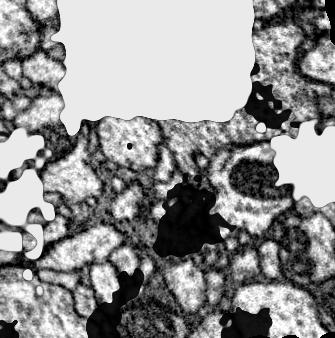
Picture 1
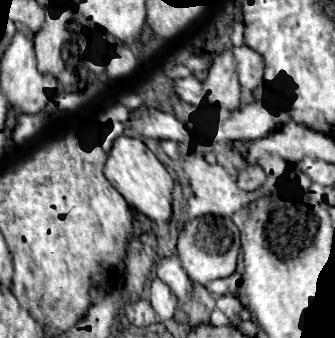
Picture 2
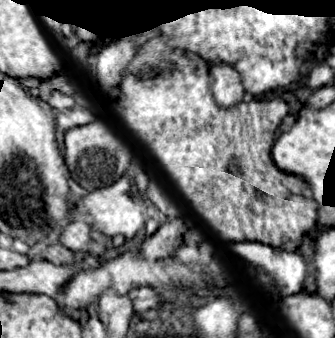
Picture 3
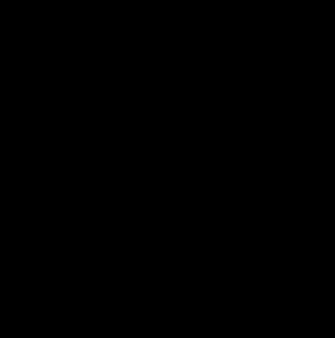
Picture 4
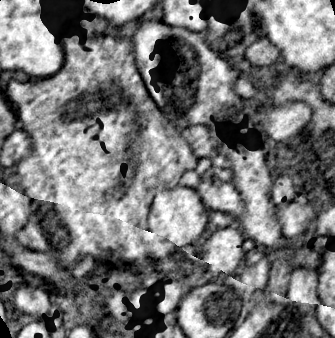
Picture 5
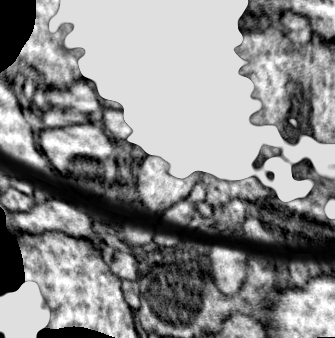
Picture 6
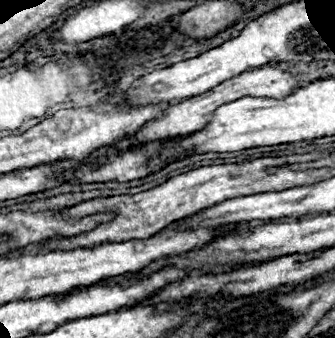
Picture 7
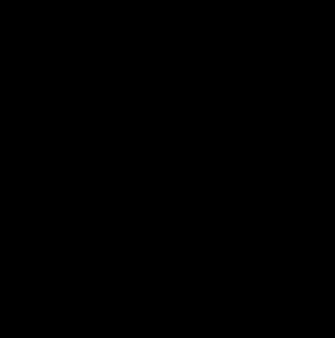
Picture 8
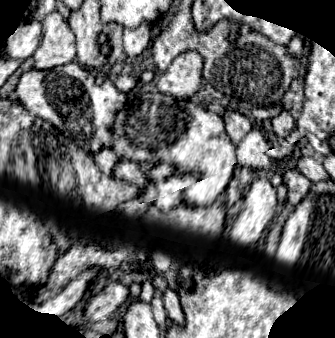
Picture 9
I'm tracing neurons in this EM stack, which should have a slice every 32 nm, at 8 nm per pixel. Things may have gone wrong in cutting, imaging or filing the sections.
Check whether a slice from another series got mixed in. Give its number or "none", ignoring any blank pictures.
7

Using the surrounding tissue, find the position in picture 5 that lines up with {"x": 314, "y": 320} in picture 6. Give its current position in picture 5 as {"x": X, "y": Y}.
{"x": 303, "y": 28}

